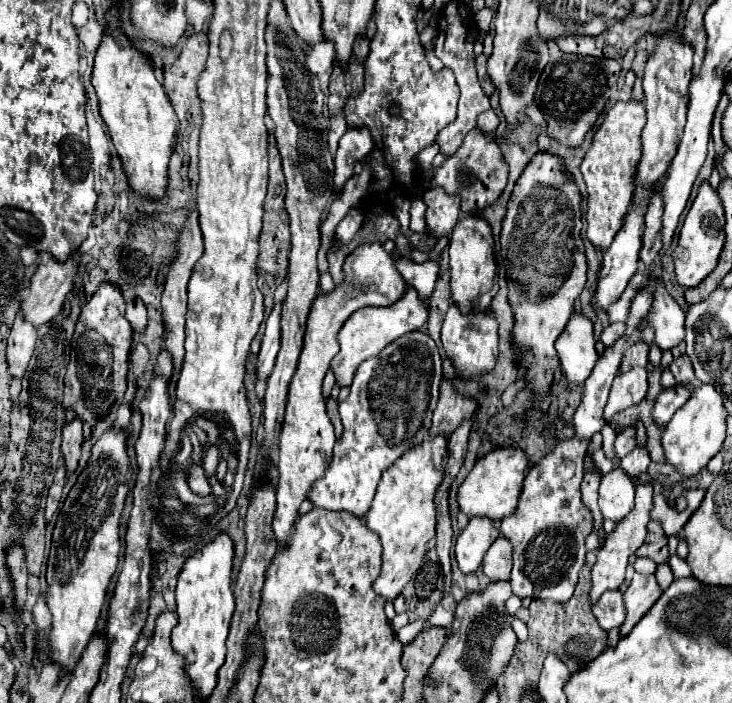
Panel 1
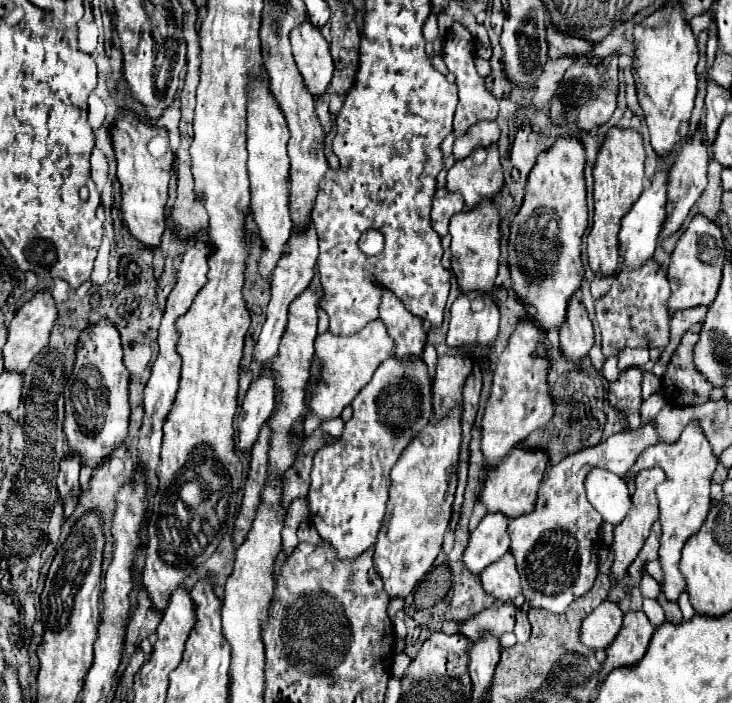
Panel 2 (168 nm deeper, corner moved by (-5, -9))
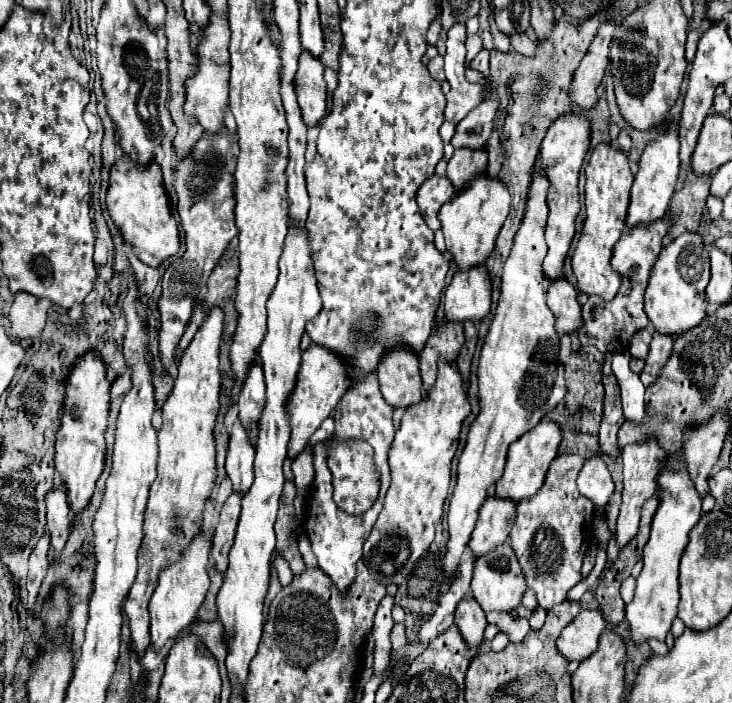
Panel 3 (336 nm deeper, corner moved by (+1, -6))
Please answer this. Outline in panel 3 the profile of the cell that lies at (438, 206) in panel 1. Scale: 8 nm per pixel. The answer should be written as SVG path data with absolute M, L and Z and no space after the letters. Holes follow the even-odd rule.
M432 176L420 186L418 206L420 206L420 212L426 220L426 224L430 226L430 230L440 228L438 210L442 208L442 204L452 200L452 196L456 196L456 190L446 176Z

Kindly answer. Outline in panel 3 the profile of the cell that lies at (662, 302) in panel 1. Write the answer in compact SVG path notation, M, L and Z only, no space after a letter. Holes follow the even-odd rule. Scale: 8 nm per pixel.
M656 220L652 224L642 224L630 234L624 234L612 254L612 268L620 274L620 290L614 300L600 300L600 296L590 296L582 308L584 326L578 330L578 340L582 346L596 346L602 354L614 354L628 348L630 338L650 326L650 320L644 312L644 288L648 286L650 268L656 264L662 250L662 238L666 236L670 220Z

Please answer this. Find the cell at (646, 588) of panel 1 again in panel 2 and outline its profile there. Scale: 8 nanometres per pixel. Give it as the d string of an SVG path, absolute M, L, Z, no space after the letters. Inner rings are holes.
M626 613L618 637L610 647L606 647L606 661L602 663L598 683L602 683L616 667L634 667L644 657L652 635L654 627L650 625L646 613Z

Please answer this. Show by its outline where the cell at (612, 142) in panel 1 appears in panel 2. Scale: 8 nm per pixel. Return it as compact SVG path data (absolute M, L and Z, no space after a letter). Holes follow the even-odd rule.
M610 129L598 151L594 165L594 223L586 239L588 245L588 265L596 275L610 277L618 271L618 231L622 217L636 203L638 195L644 191L644 147L642 135L632 129Z

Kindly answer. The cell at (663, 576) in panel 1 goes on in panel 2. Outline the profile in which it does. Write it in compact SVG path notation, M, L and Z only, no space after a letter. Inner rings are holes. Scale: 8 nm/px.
M662 595L658 597L658 603L662 605L662 609L665 612L665 617L668 621L674 624L678 624L682 620L682 613L680 611L678 603L668 603Z

